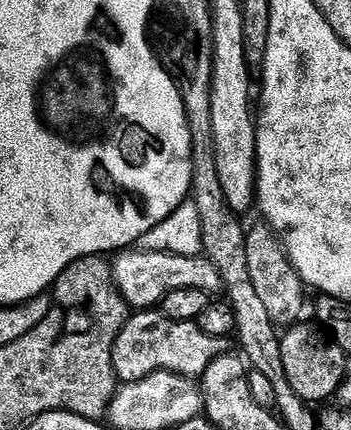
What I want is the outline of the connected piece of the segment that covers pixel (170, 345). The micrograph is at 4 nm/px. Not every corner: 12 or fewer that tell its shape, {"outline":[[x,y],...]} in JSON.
{"outline":[[153,308],[134,313],[113,345],[122,383],[160,370],[197,380],[226,353]]}

